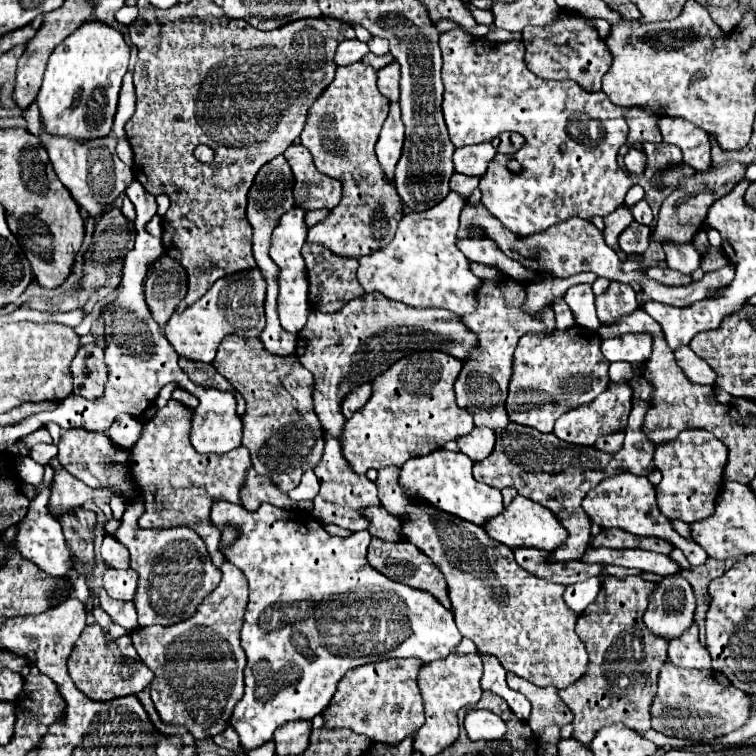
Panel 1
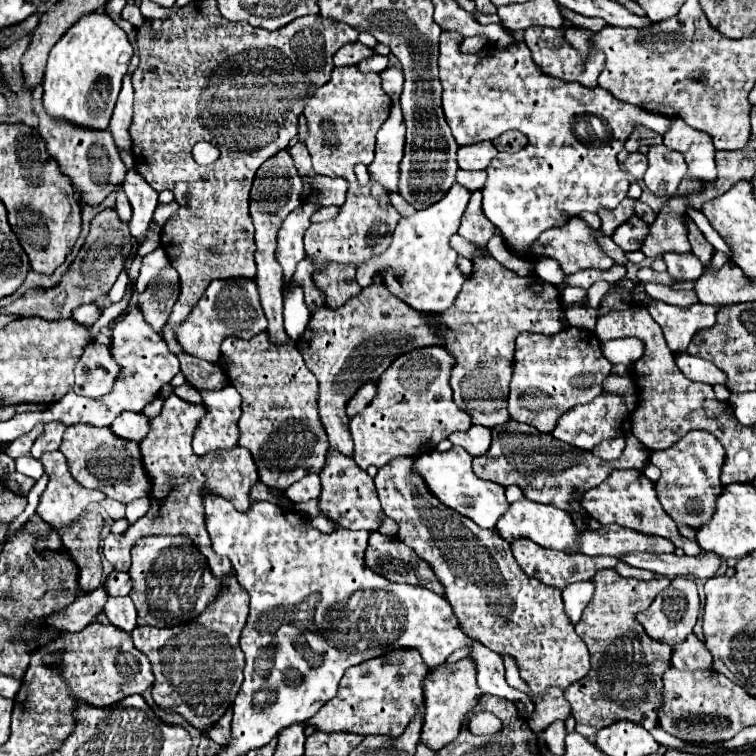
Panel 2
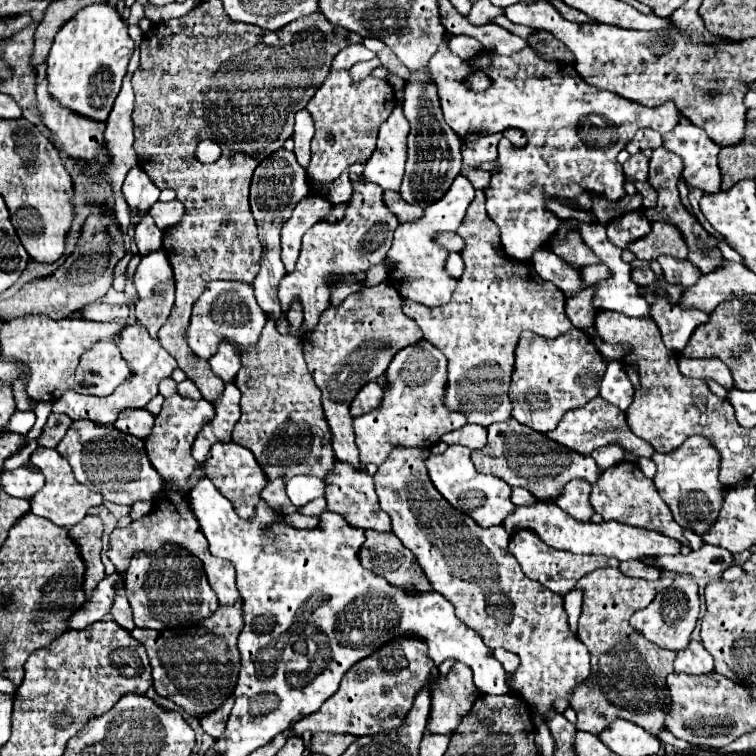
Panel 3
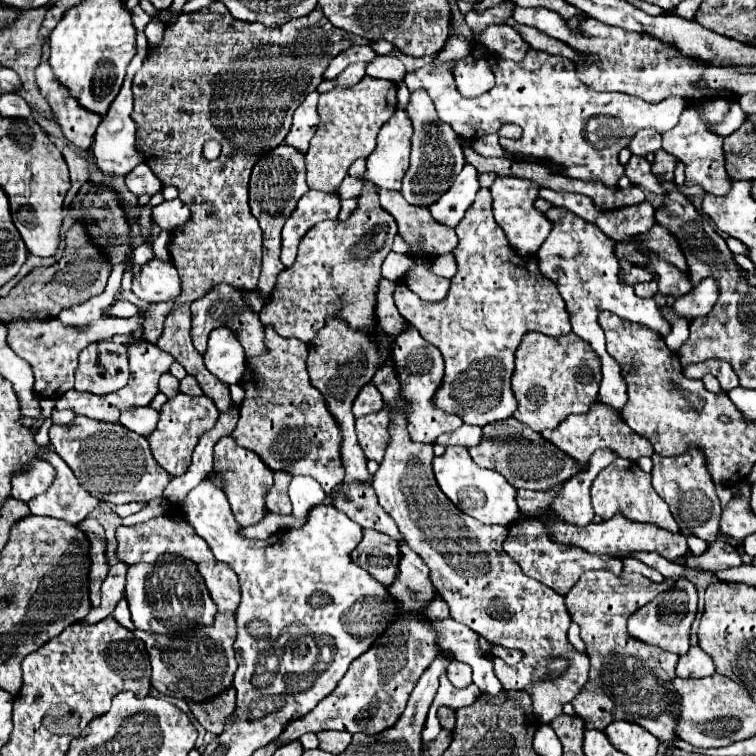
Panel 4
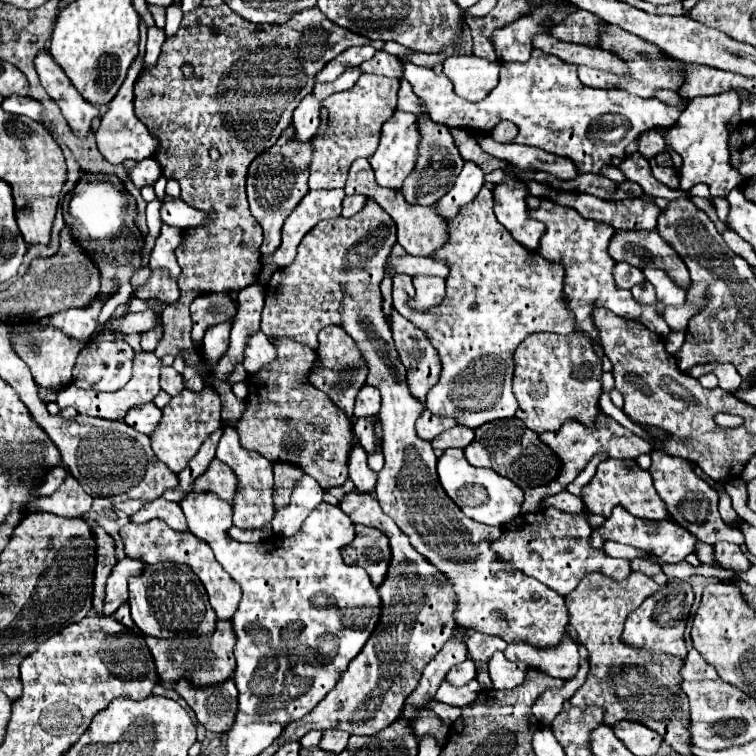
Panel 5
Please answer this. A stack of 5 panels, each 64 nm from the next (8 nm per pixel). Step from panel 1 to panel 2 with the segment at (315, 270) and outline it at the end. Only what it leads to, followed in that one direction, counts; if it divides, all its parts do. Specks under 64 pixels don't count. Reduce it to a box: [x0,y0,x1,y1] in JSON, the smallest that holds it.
[316,264,362,308]

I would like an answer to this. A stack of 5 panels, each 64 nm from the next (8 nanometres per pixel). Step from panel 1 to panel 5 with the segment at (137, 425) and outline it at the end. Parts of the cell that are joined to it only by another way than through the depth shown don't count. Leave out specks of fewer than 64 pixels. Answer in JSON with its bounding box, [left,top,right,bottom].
[124,402,162,434]

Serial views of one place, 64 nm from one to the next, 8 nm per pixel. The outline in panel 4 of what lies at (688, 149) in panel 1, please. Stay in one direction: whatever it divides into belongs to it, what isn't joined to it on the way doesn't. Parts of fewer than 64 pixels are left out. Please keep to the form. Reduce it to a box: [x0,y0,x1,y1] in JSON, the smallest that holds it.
[662,98,734,196]

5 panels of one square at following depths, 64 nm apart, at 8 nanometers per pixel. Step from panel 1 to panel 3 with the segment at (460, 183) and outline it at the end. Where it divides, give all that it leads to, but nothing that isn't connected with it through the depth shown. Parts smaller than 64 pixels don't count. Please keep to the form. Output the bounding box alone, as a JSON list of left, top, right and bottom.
[461,167,491,188]

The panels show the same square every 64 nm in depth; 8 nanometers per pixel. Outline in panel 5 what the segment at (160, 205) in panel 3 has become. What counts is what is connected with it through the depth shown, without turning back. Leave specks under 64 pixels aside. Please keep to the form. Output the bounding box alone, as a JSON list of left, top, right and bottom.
[160,198,214,230]

